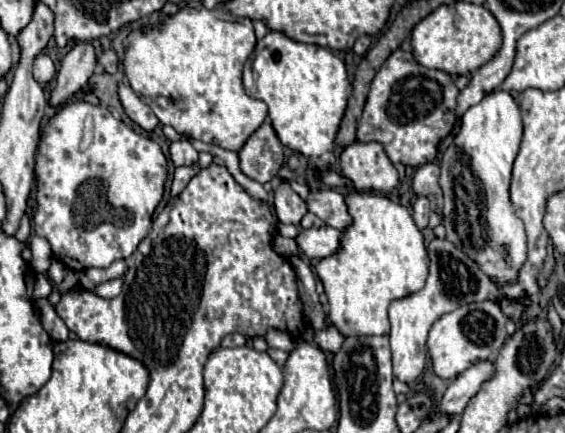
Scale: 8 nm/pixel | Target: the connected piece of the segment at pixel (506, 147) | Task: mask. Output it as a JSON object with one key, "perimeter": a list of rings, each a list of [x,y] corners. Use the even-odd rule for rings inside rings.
{"perimeter":[[[496,91],[462,115],[462,129],[440,159],[440,187],[444,191],[442,225],[446,227],[446,239],[502,287],[518,283],[518,269],[528,259],[524,223],[510,199],[512,167],[520,141],[520,109],[510,93]]]}

